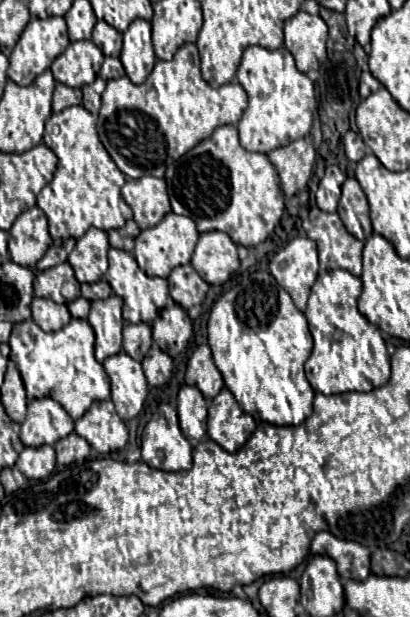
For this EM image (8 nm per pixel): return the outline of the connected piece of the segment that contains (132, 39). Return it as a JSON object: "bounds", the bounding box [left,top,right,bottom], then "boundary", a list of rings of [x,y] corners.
{"bounds":[120,19,156,83],"boundary":[[[136,19],[124,33],[124,47],[120,53],[120,61],[124,63],[126,75],[132,83],[144,83],[150,75],[156,55],[152,47],[152,25],[150,21]]]}

